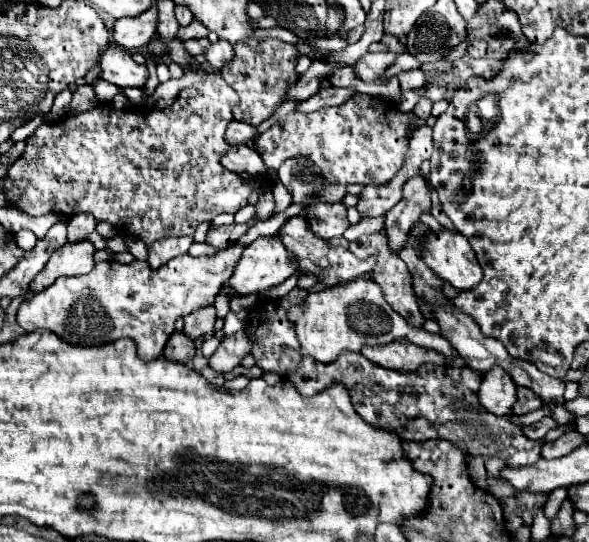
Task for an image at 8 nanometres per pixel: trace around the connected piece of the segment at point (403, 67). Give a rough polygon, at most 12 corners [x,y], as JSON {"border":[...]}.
{"border":[[410,53],[398,55],[394,65],[380,79],[392,79],[402,71],[420,69]]}

